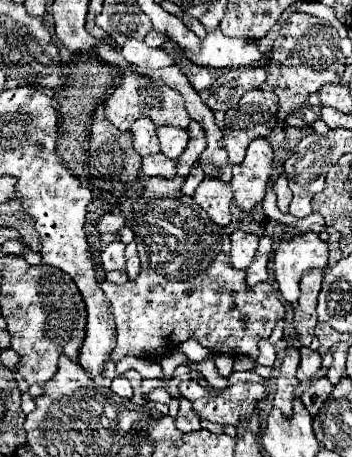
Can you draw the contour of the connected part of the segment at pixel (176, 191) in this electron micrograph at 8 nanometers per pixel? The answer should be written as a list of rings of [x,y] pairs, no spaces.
[[[191,122],[187,132],[189,132],[189,144],[181,154],[181,158],[177,160],[179,162],[177,178],[169,180],[152,177],[145,186],[145,196],[137,202],[129,218],[141,258],[139,278],[135,282],[125,282],[123,286],[113,286],[107,282],[101,284],[105,298],[111,302],[111,312],[117,324],[117,346],[111,352],[113,362],[121,360],[123,356],[137,356],[137,358],[163,356],[167,348],[175,348],[191,336],[201,346],[209,348],[215,354],[235,354],[235,356],[245,354],[257,358],[259,340],[269,338],[275,320],[285,316],[285,308],[271,284],[247,286],[245,282],[247,272],[229,266],[229,248],[231,248],[229,234],[221,226],[211,222],[207,214],[197,214],[197,204],[193,202],[193,198],[183,198],[181,194],[183,180],[207,146],[205,130],[201,128],[201,124]]]

